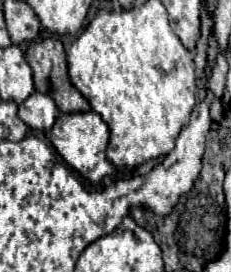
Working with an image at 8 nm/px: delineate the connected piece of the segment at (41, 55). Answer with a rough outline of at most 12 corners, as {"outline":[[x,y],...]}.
{"outline":[[59,39],[31,45],[25,57],[35,91],[63,113],[91,111],[69,81]]}

